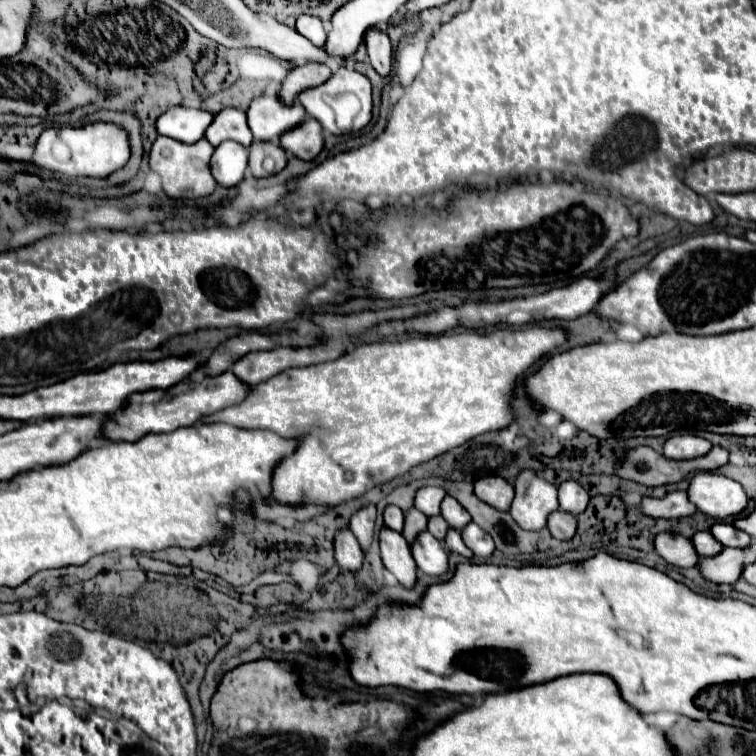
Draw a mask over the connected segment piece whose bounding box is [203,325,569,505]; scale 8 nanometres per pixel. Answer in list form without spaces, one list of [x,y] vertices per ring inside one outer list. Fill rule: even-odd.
[[[529,327],[529,329],[497,329],[491,335],[477,335],[477,333],[457,333],[457,335],[431,335],[431,337],[409,337],[409,339],[397,339],[397,341],[379,341],[379,343],[365,343],[355,347],[353,351],[345,353],[343,357],[339,357],[337,361],[327,361],[327,363],[319,363],[319,365],[307,365],[307,367],[297,367],[297,369],[287,369],[285,373],[279,373],[279,377],[271,377],[269,381],[251,387],[251,395],[247,397],[247,401],[233,405],[229,409],[223,409],[221,413],[213,413],[213,417],[205,417],[203,421],[223,421],[235,427],[243,427],[243,429],[269,429],[279,433],[281,437],[303,437],[303,441],[299,443],[297,451],[287,457],[285,461],[281,461],[273,473],[273,497],[277,501],[285,501],[285,503],[305,503],[305,501],[313,501],[313,503],[329,503],[329,505],[339,505],[345,501],[353,501],[355,497],[361,497],[363,493],[367,493],[367,489],[373,489],[375,485],[387,483],[395,477],[401,477],[405,473],[409,473],[413,467],[427,463],[459,445],[463,445],[463,441],[469,441],[471,437],[477,437],[479,433],[487,433],[487,431],[495,431],[495,429],[507,429],[507,425],[511,425],[511,421],[515,421],[515,409],[513,409],[513,399],[515,399],[515,389],[517,389],[517,379],[533,365],[539,361],[539,357],[543,357],[545,353],[551,353],[553,349],[561,347],[567,343],[567,331],[563,327]]]

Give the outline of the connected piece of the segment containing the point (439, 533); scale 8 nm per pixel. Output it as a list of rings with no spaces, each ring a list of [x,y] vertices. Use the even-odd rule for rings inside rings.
[[[431,517],[431,519],[429,519],[429,533],[431,533],[433,537],[437,537],[439,541],[445,539],[447,531],[449,531],[449,525],[447,525],[447,521],[445,521],[443,517]]]

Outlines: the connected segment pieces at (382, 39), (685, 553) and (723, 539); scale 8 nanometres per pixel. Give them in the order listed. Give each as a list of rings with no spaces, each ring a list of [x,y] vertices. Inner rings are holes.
[[[371,27],[365,33],[365,47],[367,47],[367,59],[375,67],[379,75],[389,75],[391,71],[391,59],[393,59],[393,49],[389,43],[387,33],[383,33],[379,27]]]
[[[659,533],[653,543],[655,551],[673,567],[693,567],[699,561],[691,539],[679,533]]]
[[[715,523],[711,527],[711,535],[715,535],[723,547],[747,547],[751,543],[751,537],[747,533],[727,523]]]

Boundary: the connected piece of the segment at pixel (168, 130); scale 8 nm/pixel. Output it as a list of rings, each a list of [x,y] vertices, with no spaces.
[[[171,107],[157,119],[157,133],[183,143],[195,143],[205,135],[211,121],[213,115],[209,111]]]

